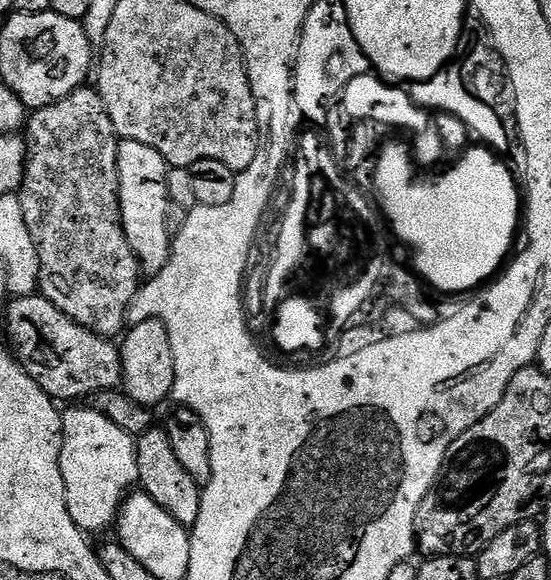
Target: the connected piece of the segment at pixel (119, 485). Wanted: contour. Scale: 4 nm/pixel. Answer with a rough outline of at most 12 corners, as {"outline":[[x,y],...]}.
{"outline":[[89,407],[63,414],[70,519],[115,526],[139,482],[132,435]]}

